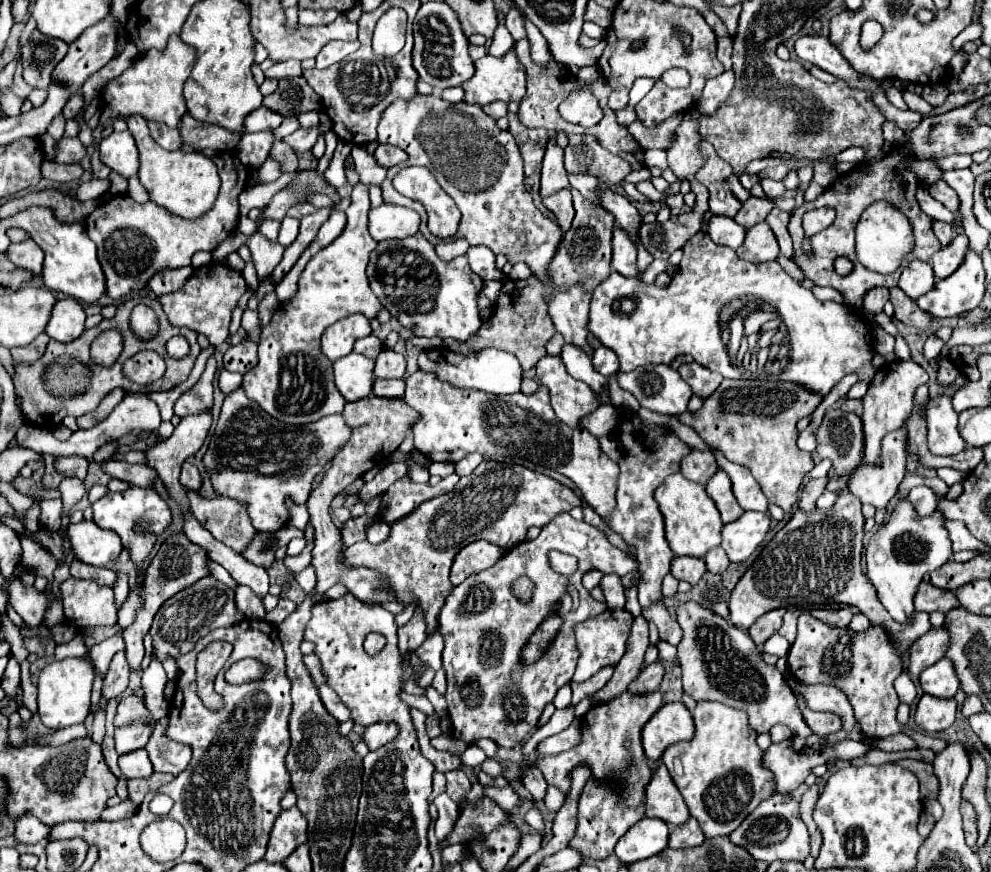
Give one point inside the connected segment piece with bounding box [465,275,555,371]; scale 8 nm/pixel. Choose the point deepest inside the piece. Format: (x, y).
(521, 325)

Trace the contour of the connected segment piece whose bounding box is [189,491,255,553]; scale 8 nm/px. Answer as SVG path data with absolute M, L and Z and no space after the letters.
M189 491L189 501L197 521L221 543L229 545L237 553L251 543L255 529L247 517L247 505L243 505L243 501L231 501L231 497L207 501L195 491Z

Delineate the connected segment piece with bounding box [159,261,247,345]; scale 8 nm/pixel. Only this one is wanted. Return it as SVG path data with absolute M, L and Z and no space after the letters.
M211 261L203 267L197 267L181 289L161 295L159 301L173 325L199 331L199 333L207 335L211 345L221 345L229 337L231 309L237 305L237 301L245 293L245 289L247 289L247 283L239 271L235 271L223 263Z

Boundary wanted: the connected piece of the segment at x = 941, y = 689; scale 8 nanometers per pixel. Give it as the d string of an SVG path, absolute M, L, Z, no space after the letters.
M943 657L941 661L937 661L935 665L927 667L923 673L921 673L921 687L925 693L933 695L933 697L943 697L943 699L949 699L949 697L955 697L957 689L959 689L959 679L957 679L957 673L953 669L953 663L951 659Z

